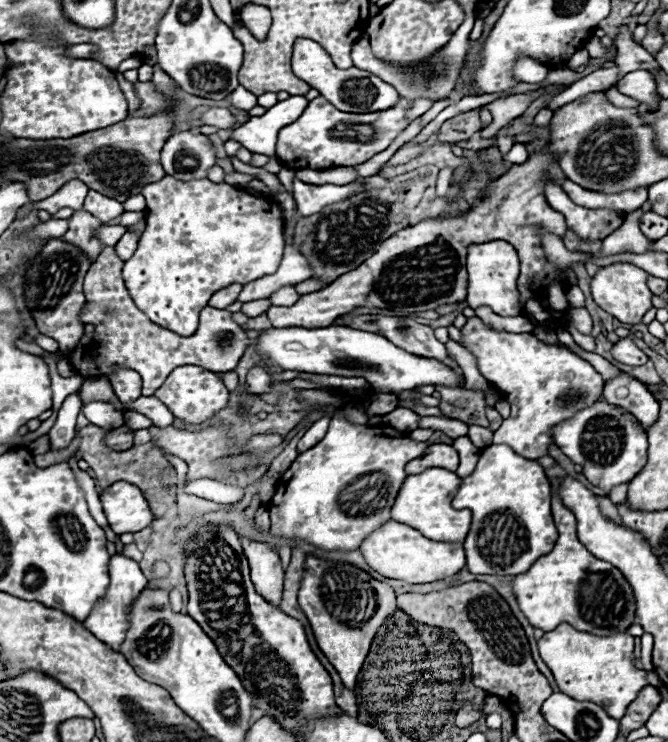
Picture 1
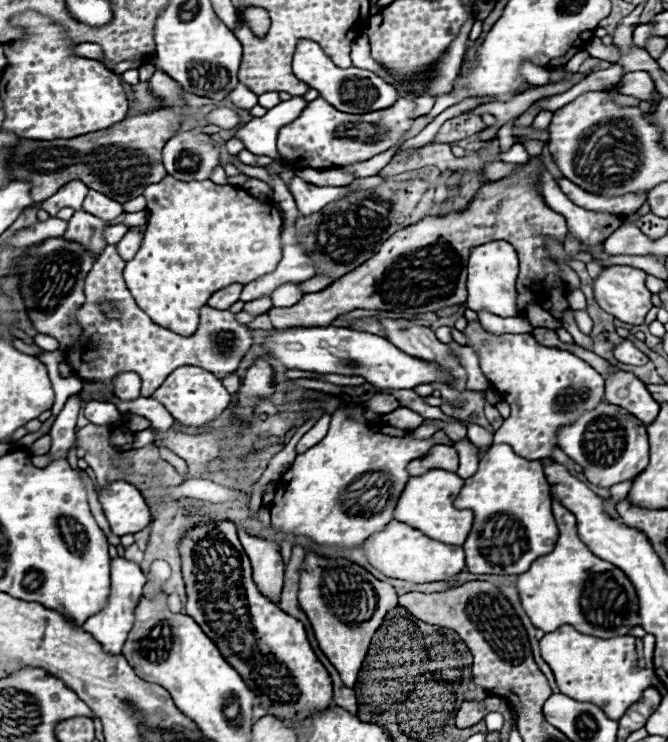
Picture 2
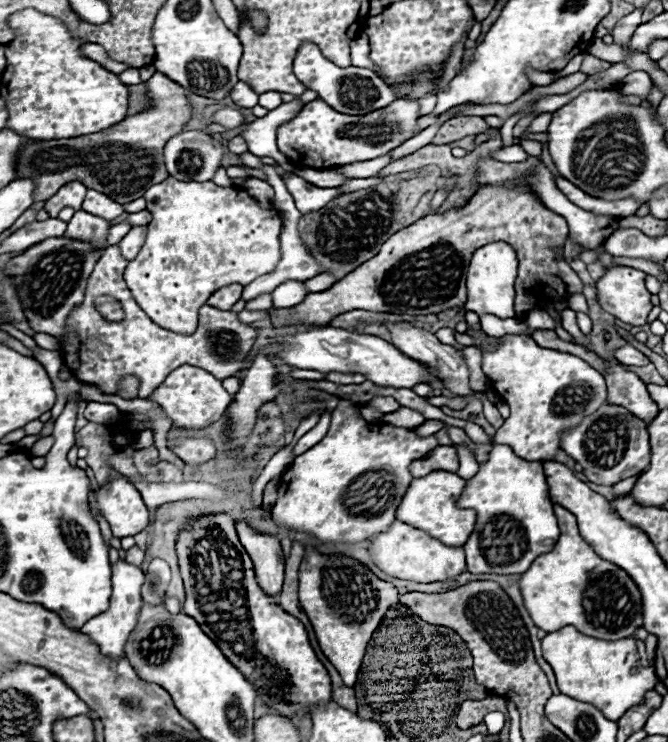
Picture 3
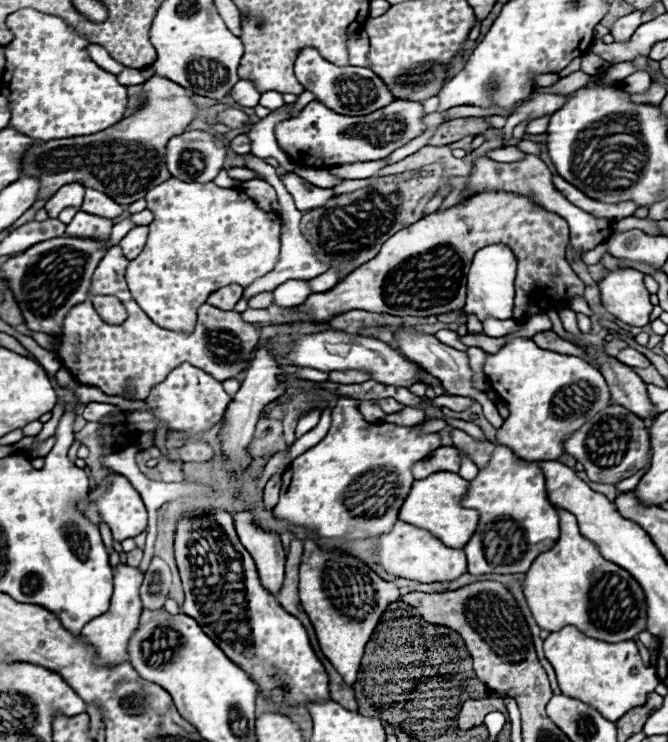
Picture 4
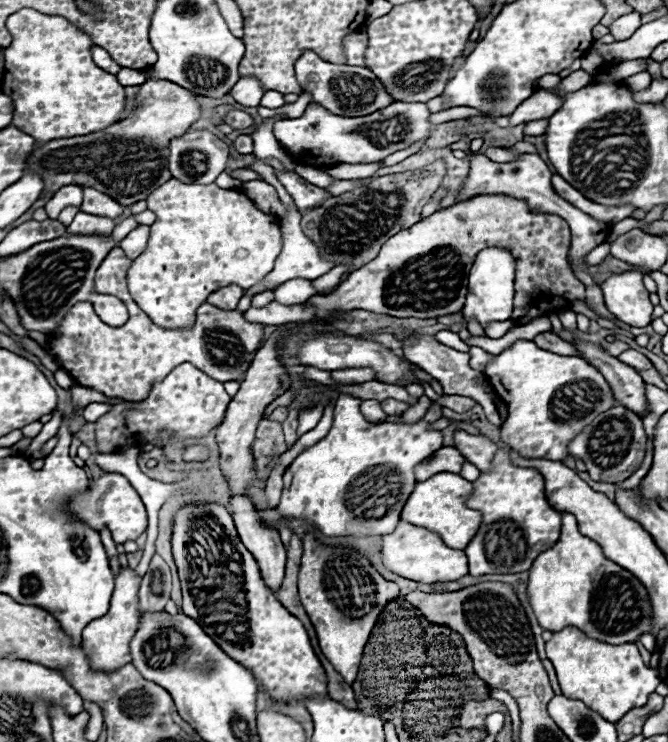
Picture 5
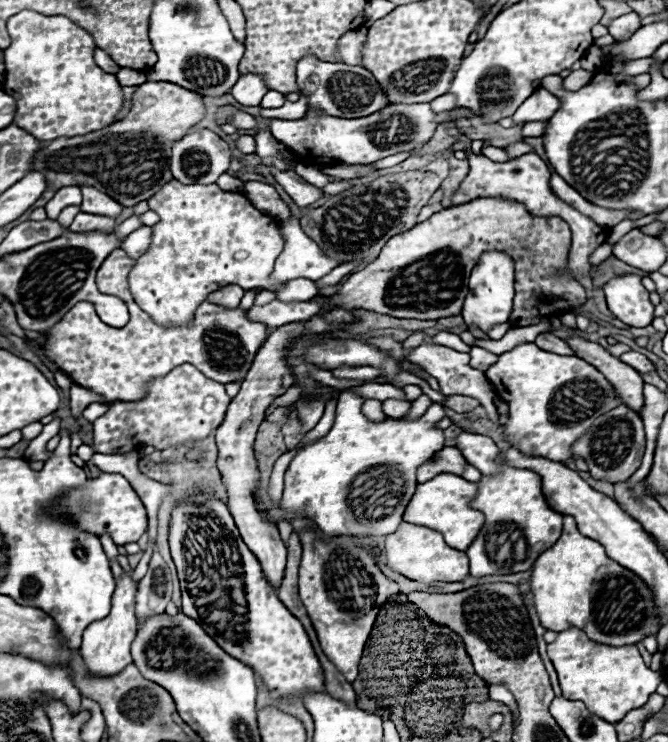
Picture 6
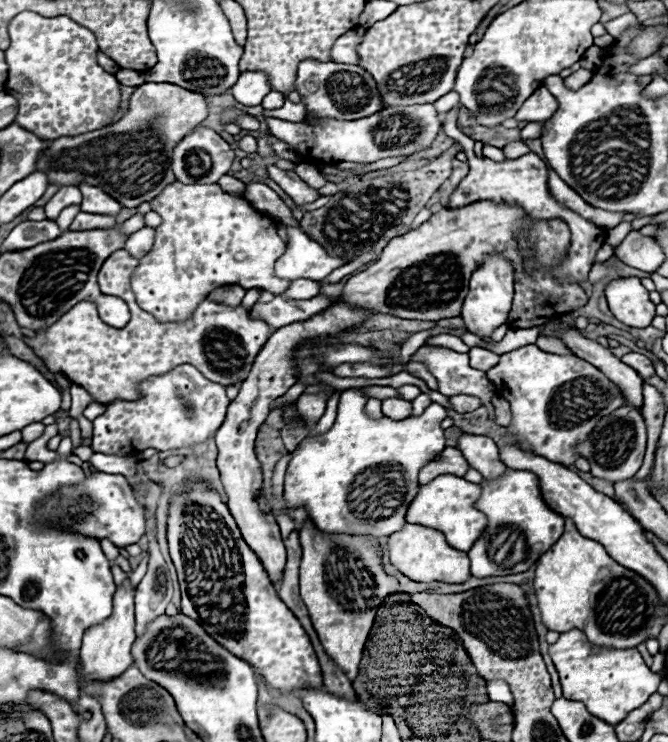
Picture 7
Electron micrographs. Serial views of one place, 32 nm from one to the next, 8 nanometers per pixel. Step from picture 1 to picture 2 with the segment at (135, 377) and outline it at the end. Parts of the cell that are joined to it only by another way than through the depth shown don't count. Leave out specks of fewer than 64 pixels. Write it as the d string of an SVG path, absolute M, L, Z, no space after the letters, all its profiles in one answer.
M122 372L120 376L116 376L114 394L124 402L136 400L140 396L140 376L136 376L134 372Z

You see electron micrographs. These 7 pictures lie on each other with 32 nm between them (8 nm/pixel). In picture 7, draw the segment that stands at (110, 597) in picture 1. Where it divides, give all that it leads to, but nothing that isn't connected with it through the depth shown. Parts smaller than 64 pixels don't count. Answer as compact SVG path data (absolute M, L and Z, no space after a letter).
M126 578L114 594L114 610L112 610L110 618L106 618L102 624L94 624L92 628L88 628L84 632L84 640L82 640L82 648L80 648L84 680L112 680L112 678L120 676L128 668L128 664L134 662L130 656L130 646L136 640L134 626L136 626L136 622L134 622L134 586Z

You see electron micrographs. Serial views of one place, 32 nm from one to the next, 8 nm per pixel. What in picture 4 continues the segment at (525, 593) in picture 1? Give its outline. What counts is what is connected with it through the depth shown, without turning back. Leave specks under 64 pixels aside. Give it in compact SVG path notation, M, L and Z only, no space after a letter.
M556 510L556 512L560 516L562 534L552 550L540 554L532 562L532 566L526 572L526 578L522 582L524 598L526 598L526 604L536 620L536 624L548 632L560 630L564 626L576 626L580 632L584 632L592 638L604 640L604 642L634 640L636 634L646 628L646 602L644 602L644 592L642 592L640 584L626 570L604 560L600 556L600 552L596 550L596 546L592 542L588 542L584 536L580 536L574 514L570 514L566 510Z

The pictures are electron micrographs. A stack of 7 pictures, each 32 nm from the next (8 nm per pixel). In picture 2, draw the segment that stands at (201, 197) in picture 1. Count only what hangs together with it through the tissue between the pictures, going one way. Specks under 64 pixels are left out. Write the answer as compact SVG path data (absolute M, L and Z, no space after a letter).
M166 176L164 180L160 180L158 184L148 184L144 188L144 198L148 202L148 226L146 226L146 232L144 232L144 238L142 238L142 244L140 244L140 250L136 252L136 256L132 260L126 262L124 266L124 280L126 280L126 286L132 294L132 298L136 300L138 308L144 310L150 320L162 328L168 328L180 336L190 336L196 332L198 328L198 312L202 306L206 306L208 298L218 292L220 288L226 288L230 284L248 284L252 280L258 280L260 276L264 274L270 274L276 270L280 258L282 258L282 240L280 240L280 234L282 234L282 214L280 214L280 208L270 208L268 212L262 210L262 202L256 200L254 196L248 196L244 190L236 190L234 186L220 186L220 184L214 184L210 180L192 180L192 182L182 182L182 180L176 180L172 176Z

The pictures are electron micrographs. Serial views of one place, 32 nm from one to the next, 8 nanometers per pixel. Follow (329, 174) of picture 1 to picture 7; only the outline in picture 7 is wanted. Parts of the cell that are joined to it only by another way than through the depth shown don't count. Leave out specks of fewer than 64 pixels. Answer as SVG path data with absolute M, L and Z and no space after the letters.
M299 163L296 165L294 172L312 188L322 188L328 182L319 169L311 164Z

